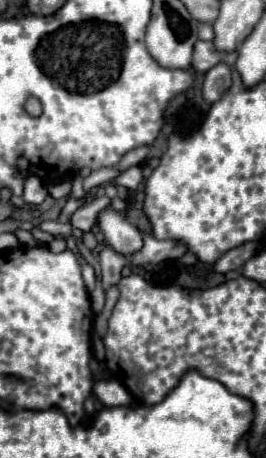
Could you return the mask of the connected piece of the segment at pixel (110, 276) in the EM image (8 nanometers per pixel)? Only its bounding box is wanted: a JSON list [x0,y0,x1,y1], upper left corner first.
[99,246,127,290]

